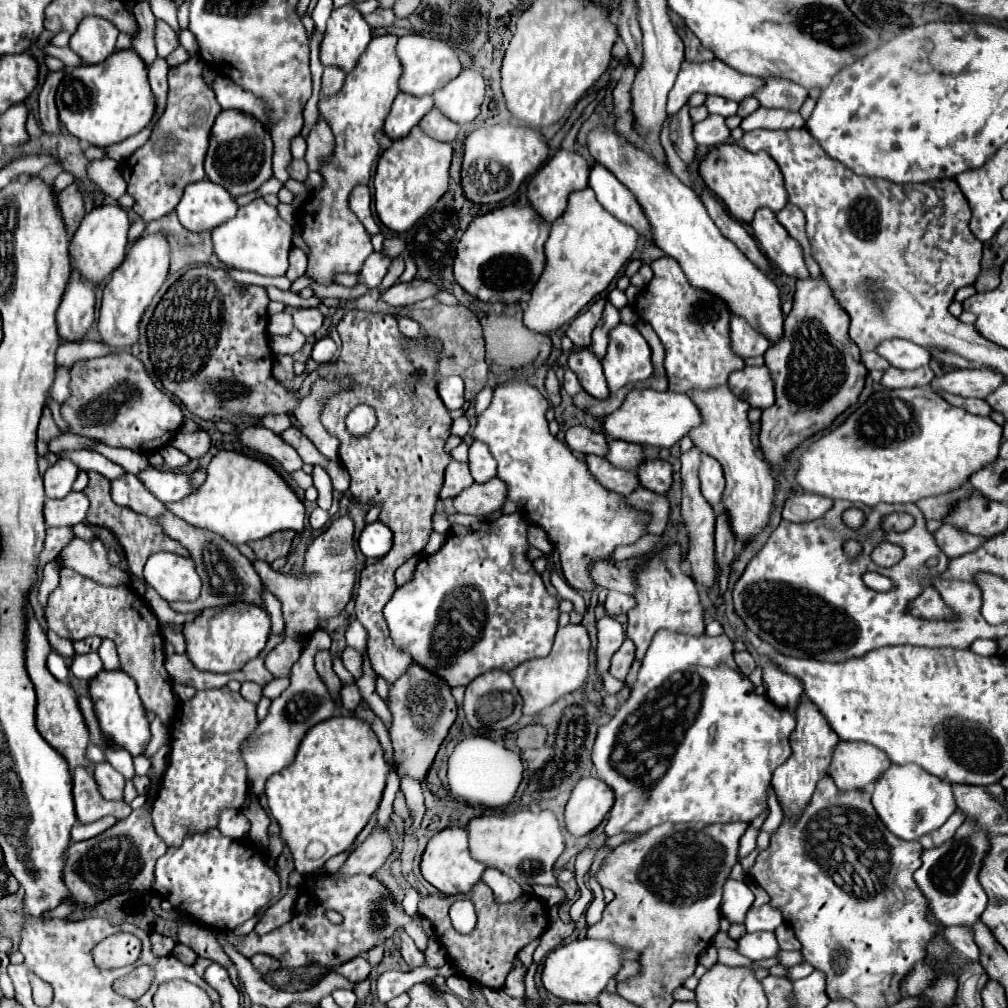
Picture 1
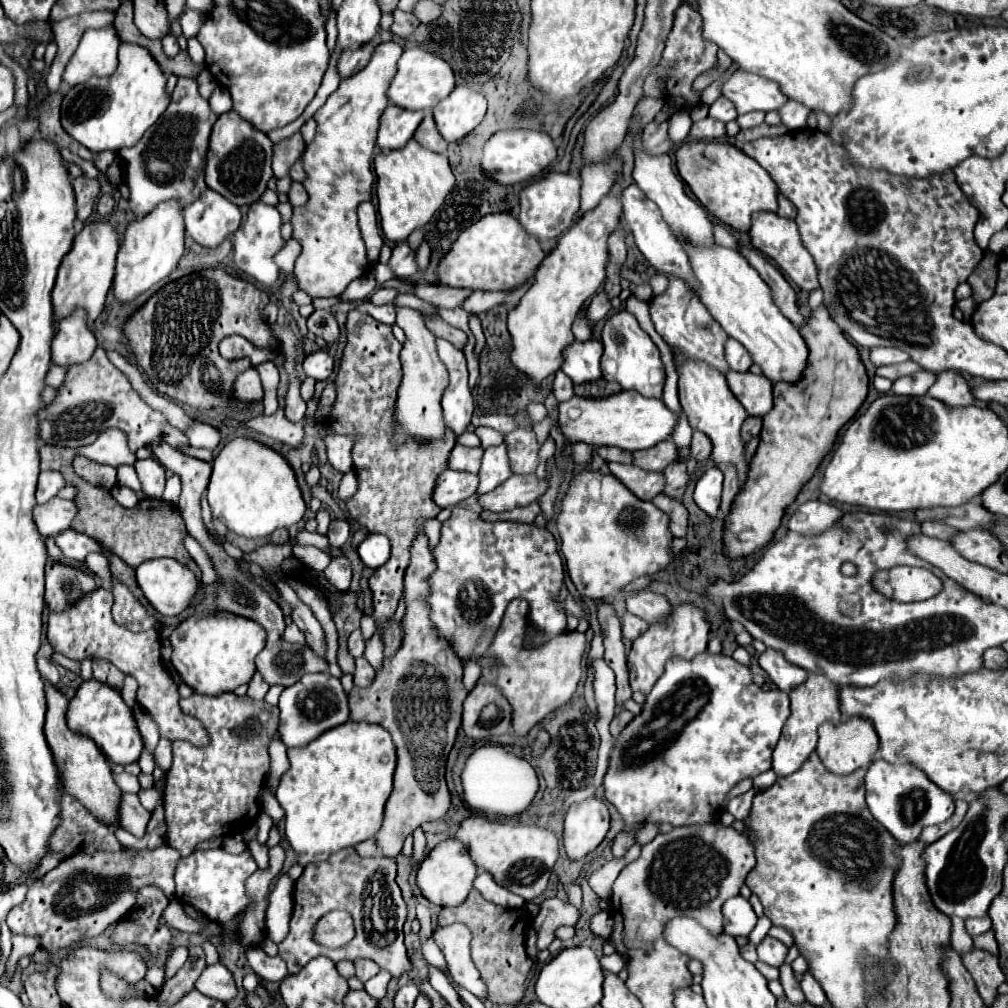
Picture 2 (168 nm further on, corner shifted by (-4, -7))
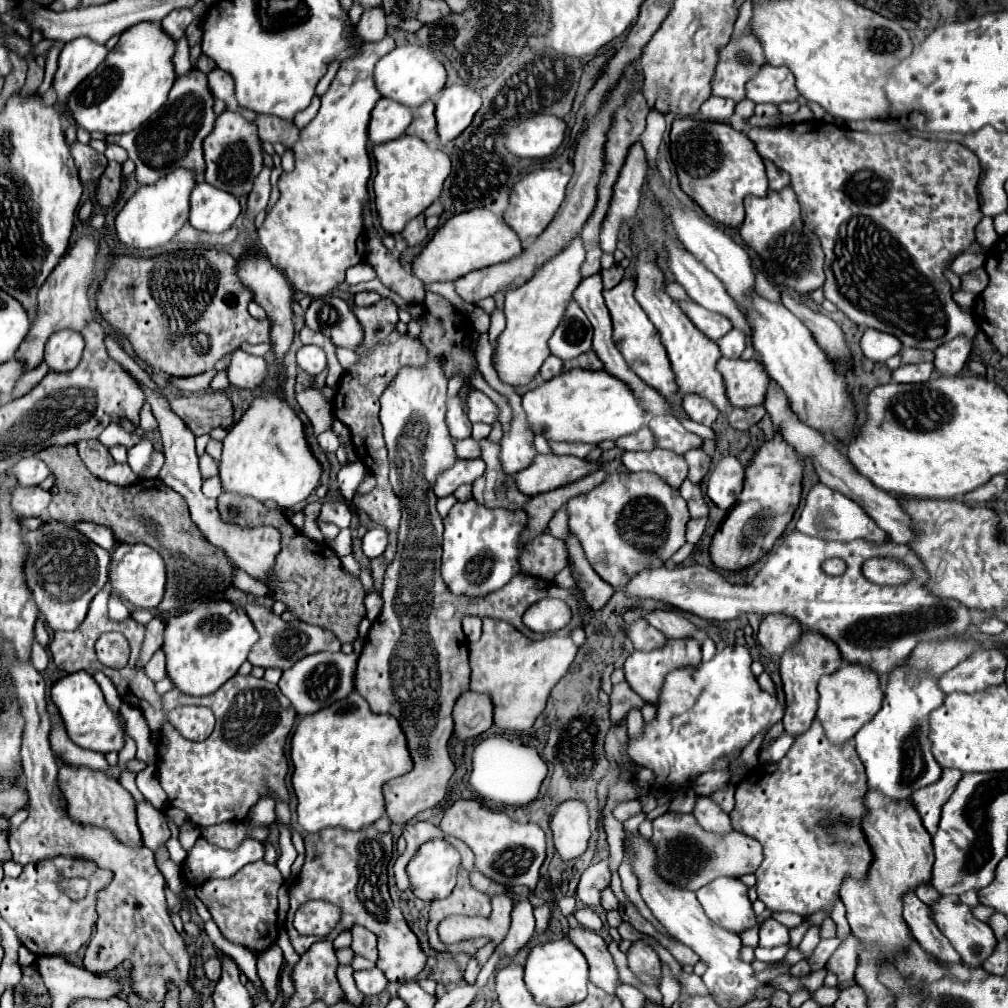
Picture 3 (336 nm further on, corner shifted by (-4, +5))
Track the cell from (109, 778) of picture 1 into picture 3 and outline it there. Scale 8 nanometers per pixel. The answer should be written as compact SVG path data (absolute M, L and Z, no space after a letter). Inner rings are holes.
M142 801L136 805L136 815L138 815L138 827L142 831L142 843L152 851L156 851L160 845L166 845L170 829L164 813L154 809L148 801Z

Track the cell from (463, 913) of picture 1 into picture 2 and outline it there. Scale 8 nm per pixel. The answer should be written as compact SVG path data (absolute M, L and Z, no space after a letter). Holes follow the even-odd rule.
M462 923L438 927L434 931L434 939L446 957L452 981L468 989L476 997L486 997L486 989L484 983L480 981L480 973L470 959L470 939L472 939L470 929Z

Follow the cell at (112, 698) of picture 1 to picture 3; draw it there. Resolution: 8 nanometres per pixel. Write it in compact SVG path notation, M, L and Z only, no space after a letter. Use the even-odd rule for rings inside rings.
M78 671L74 675L64 675L54 687L52 687L52 703L58 707L68 737L90 751L98 751L98 753L110 753L110 751L120 751L126 743L126 729L118 717L118 713L114 713L106 699L104 693L100 689L100 685L94 681L94 677L90 673Z

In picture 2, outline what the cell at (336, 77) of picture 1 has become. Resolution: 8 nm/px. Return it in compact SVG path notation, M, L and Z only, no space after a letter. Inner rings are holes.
M372 41L370 43L364 43L356 49L346 49L340 59L338 59L338 71L340 71L340 77L348 77L348 75L354 75L356 71L360 71L372 57L374 53L374 45Z

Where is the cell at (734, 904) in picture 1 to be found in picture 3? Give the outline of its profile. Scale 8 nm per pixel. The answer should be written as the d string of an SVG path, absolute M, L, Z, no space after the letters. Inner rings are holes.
M720 877L698 889L696 897L712 921L734 933L754 927L756 923L748 887L740 879Z

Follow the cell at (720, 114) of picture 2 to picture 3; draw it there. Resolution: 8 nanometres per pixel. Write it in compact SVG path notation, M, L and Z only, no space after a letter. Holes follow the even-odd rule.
M746 31L740 39L732 39L722 51L712 79L712 95L742 101L744 85L764 65L764 55L758 41Z

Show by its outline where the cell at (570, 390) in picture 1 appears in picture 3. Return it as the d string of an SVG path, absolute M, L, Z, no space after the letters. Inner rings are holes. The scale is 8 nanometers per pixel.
M550 355L550 357L544 361L542 369L540 369L540 375L542 375L544 381L550 381L552 377L558 377L558 375L562 375L562 373L564 373L562 361L560 361L558 357L554 357L554 355Z

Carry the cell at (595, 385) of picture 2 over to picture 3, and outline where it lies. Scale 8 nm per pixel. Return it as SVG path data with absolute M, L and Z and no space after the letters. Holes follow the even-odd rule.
M588 351L588 353L582 353L580 357L572 359L572 361L566 361L566 363L564 363L564 371L570 371L570 369L602 371L602 369L604 369L604 363L596 357L596 353L594 353L594 351Z

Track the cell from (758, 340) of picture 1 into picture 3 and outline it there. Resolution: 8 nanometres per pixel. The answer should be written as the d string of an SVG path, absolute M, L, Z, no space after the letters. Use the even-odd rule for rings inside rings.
M732 329L718 341L718 347L722 351L722 357L740 357L746 349L746 337L738 329Z

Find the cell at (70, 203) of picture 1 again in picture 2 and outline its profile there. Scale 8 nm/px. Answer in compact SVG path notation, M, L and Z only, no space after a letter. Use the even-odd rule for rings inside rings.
M80 175L80 177L72 179L72 185L74 185L74 193L76 193L78 219L84 221L92 213L96 195L100 193L100 183L98 183L98 179L90 179L86 175Z

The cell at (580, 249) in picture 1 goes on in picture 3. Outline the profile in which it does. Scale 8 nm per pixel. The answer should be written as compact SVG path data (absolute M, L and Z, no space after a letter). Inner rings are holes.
M576 235L576 239L566 245L556 257L548 259L542 267L536 269L530 281L522 287L512 289L506 293L504 299L504 315L506 315L506 329L498 337L498 355L496 355L496 371L500 381L512 387L528 385L540 371L542 363L550 357L548 339L556 331L564 317L564 309L572 299L572 291L582 281L580 265L586 259L584 241Z

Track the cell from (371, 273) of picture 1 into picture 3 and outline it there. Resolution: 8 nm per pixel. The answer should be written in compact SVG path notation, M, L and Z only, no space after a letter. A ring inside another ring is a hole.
M418 215L416 219L412 219L404 231L400 233L400 237L406 241L406 245L412 249L416 245L420 245L426 239L426 227L424 227L424 217Z

